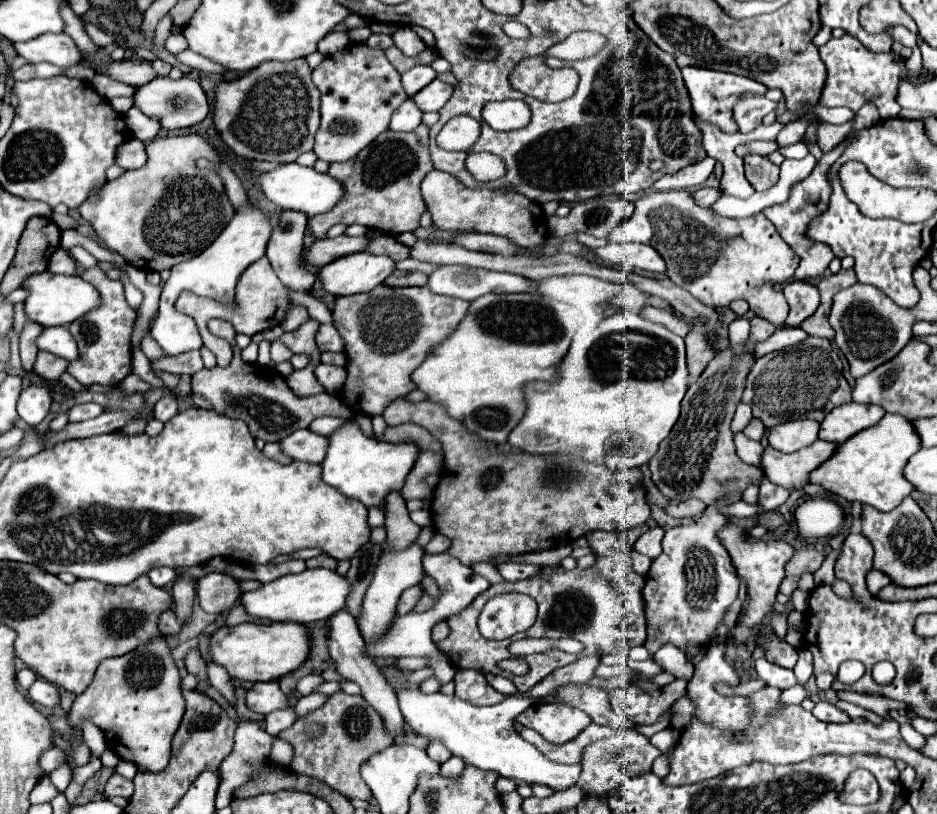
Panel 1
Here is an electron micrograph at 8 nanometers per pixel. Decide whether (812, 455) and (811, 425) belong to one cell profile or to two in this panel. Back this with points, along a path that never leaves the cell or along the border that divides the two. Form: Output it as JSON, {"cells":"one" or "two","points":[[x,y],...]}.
{"cells":"two","points":[[769,446],[786,453],[791,453],[810,446],[818,439]]}

